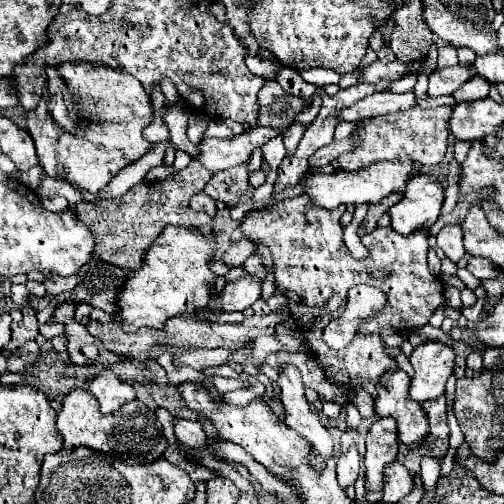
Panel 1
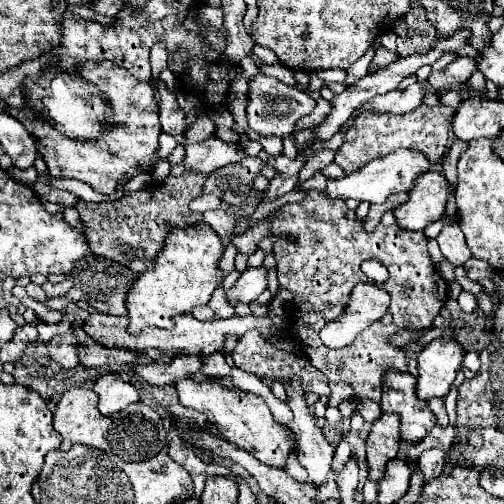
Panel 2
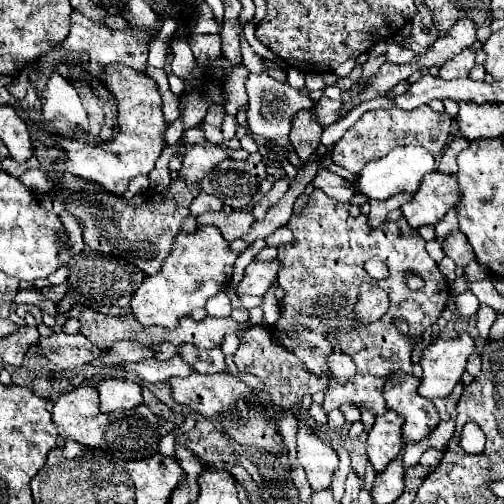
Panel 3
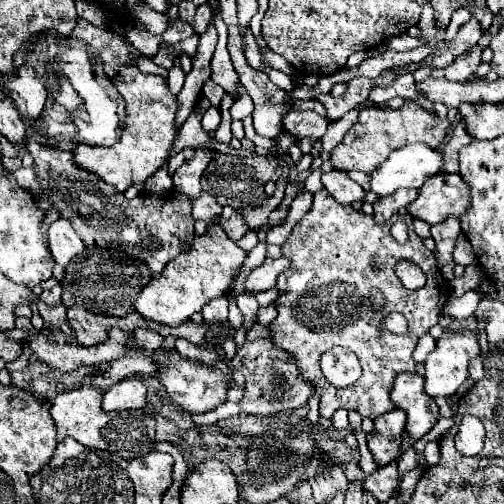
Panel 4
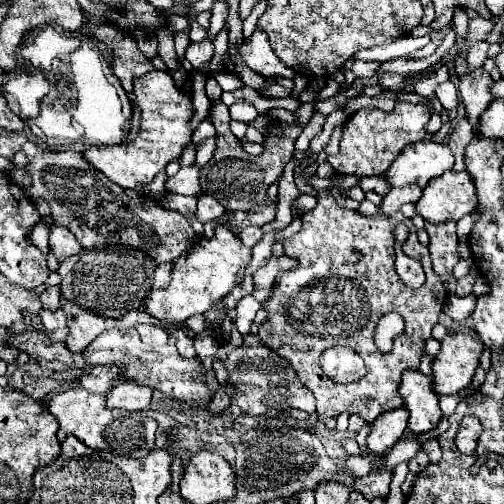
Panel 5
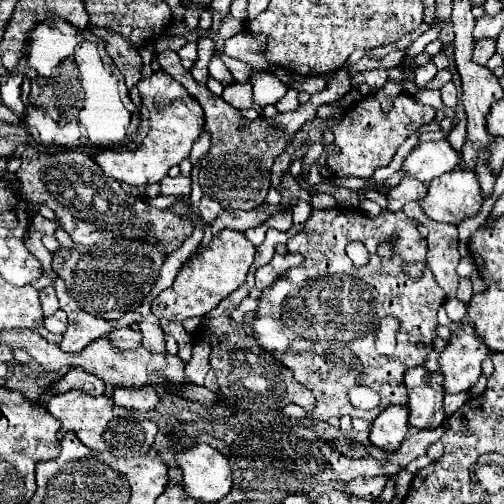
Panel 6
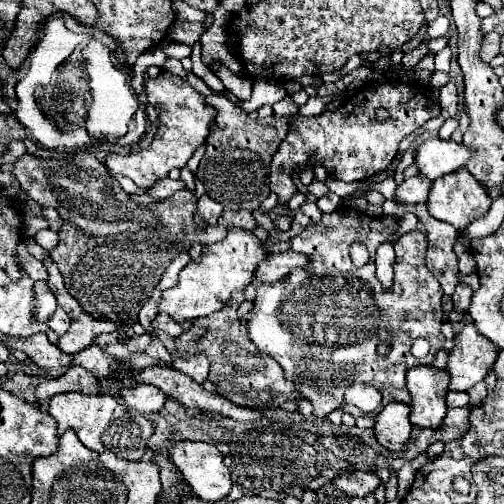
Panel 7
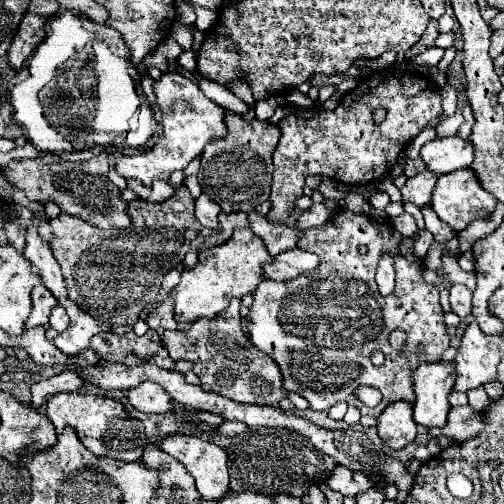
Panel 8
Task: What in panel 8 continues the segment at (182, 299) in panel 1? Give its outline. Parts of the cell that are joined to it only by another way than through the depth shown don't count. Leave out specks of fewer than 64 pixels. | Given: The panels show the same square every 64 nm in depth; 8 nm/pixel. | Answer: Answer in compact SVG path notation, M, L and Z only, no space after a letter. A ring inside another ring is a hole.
M250 228L236 230L232 238L220 246L204 250L198 254L194 268L182 272L180 284L174 292L174 318L182 324L192 324L198 318L214 318L228 308L234 298L254 294L256 288L266 280L264 264L272 262L266 244Z

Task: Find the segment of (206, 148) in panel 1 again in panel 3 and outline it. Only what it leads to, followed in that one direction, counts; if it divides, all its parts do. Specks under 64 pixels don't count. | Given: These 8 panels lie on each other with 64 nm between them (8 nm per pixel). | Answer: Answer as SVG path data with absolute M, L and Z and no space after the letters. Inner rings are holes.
M212 142L186 146L186 154L182 168L178 170L178 178L188 184L188 190L194 190L194 186L224 158L228 158L226 152Z

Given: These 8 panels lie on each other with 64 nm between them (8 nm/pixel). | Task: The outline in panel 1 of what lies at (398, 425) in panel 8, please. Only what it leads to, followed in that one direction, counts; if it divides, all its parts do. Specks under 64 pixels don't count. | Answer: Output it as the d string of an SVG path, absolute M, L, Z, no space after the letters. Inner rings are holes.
M378 418L366 434L366 488L382 488L382 472L398 454L398 432L394 418Z

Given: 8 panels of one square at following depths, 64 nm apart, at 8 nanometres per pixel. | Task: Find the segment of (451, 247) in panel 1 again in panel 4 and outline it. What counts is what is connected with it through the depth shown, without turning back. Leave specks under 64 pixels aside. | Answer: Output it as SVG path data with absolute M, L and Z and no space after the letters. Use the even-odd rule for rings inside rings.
M460 234L460 236L456 238L454 260L456 260L456 264L462 264L462 266L468 266L468 264L472 264L472 262L476 260L476 256L474 256L474 252L472 252L472 246L468 244L468 240L466 240L464 234Z

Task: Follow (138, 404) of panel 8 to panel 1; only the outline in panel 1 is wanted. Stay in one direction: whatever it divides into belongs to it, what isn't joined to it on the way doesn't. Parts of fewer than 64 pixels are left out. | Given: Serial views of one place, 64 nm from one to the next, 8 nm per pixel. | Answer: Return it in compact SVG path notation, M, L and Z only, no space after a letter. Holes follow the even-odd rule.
M104 372L92 380L88 390L98 398L102 414L110 414L120 410L126 402L132 402L136 398L134 388L114 376L114 372Z

